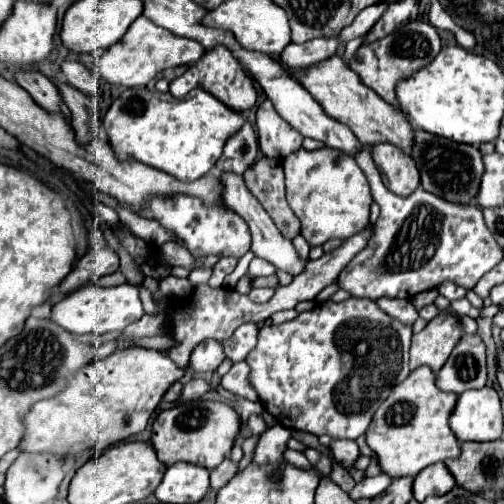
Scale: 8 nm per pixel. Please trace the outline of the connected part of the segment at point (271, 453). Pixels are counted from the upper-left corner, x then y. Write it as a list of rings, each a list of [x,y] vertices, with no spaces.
[[[280,424],[268,428],[260,440],[258,440],[258,446],[256,446],[256,452],[254,452],[254,460],[252,462],[258,462],[258,464],[266,464],[266,462],[282,462],[282,452],[286,450],[286,442],[290,438],[290,430],[288,428],[282,428]]]

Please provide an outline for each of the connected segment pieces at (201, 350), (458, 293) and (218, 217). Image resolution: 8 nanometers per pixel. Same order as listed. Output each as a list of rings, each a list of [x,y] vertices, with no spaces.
[[[204,340],[202,344],[198,344],[198,348],[194,348],[188,366],[194,372],[214,372],[222,364],[224,358],[226,356],[224,356],[222,342],[218,342],[218,340]]]
[[[446,280],[440,288],[440,294],[442,296],[446,296],[448,300],[458,300],[458,298],[464,298],[466,296],[466,288],[462,288],[462,286],[458,286],[458,284],[454,284],[454,282],[450,282],[450,280]]]
[[[176,196],[174,200],[152,200],[142,212],[142,216],[156,218],[158,222],[162,222],[186,244],[192,256],[218,254],[240,258],[250,250],[250,230],[236,212],[222,206],[206,208],[206,204],[202,204],[202,200],[194,196]]]

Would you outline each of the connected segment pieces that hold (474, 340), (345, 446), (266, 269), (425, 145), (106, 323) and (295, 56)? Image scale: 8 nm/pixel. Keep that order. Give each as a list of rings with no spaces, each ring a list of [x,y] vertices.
[[[464,334],[448,362],[436,374],[436,386],[446,392],[466,392],[486,384],[486,354],[478,334]]]
[[[332,440],[328,448],[334,460],[344,468],[352,468],[358,458],[358,446],[354,440]]]
[[[252,258],[252,262],[250,262],[250,272],[252,272],[254,276],[270,276],[270,274],[276,272],[276,268],[270,266],[266,260]]]
[[[414,128],[414,144],[410,148],[410,156],[416,162],[416,168],[420,172],[420,184],[426,192],[436,194],[448,202],[476,206],[476,196],[484,174],[482,152],[476,144],[458,144],[454,140],[446,140],[420,128]]]
[[[90,284],[84,288],[74,290],[72,294],[68,294],[64,300],[60,300],[58,304],[52,306],[52,322],[60,324],[62,328],[66,328],[72,334],[106,334],[106,332],[114,332],[114,330],[124,330],[128,324],[140,320],[144,314],[140,296],[138,296],[138,288],[132,284],[120,284],[120,286],[100,286],[100,284]]]
[[[338,36],[314,38],[314,40],[308,40],[306,44],[288,44],[280,56],[286,66],[304,68],[304,66],[310,66],[314,62],[334,56],[338,48],[340,48]]]

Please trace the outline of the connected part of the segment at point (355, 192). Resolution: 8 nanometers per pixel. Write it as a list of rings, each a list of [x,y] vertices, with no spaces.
[[[332,148],[292,152],[282,160],[286,176],[286,200],[294,214],[302,222],[302,236],[310,246],[322,246],[330,238],[350,238],[366,228],[370,222],[372,194],[364,172],[358,168],[356,160],[342,156],[342,152]]]

